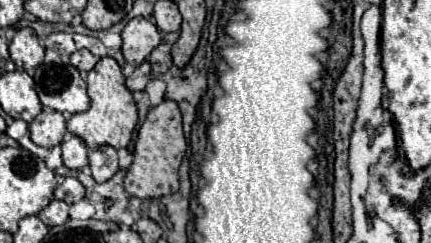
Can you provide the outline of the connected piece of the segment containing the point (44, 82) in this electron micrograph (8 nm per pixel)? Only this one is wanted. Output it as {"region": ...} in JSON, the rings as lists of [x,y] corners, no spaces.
{"region":[[[42,64],[34,72],[36,92],[46,108],[78,114],[90,108],[86,82],[70,64]]]}

